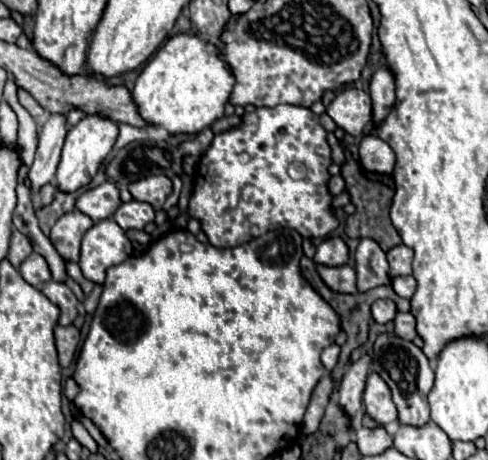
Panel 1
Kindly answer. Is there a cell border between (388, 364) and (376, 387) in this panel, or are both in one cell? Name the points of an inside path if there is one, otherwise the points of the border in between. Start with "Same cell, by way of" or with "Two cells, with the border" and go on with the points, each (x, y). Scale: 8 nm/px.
Two cells, with the border (371, 371), (378, 373), (390, 387), (392, 400), (395, 402), (398, 411), (398, 419), (396, 421)

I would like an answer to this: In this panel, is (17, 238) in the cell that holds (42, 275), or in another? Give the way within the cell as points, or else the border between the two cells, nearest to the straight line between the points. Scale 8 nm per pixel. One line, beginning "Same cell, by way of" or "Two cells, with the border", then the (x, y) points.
Two cells, with the border (19, 268), (21, 266), (21, 263), (27, 257), (29, 257), (31, 253), (34, 252)

